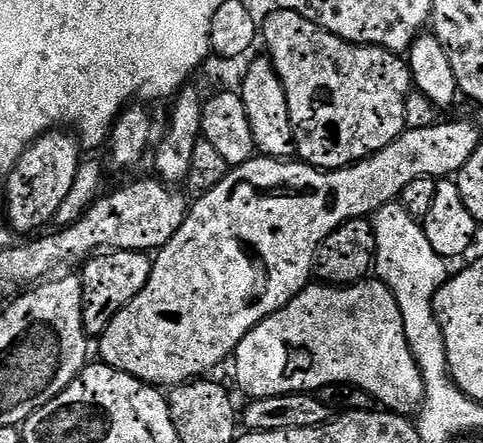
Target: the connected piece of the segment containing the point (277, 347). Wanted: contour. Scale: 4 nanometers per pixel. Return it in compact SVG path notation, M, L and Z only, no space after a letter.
M311 282L302 289L298 295L289 300L279 312L273 312L267 320L263 320L238 343L236 357L238 356L238 384L247 392L247 397L259 400L269 396L283 396L289 392L309 392L317 393L317 388L326 388L329 384L355 384L358 388L363 388L370 396L375 396L379 400L383 409L399 414L411 414L418 407L423 407L426 399L426 378L424 370L419 366L418 359L412 354L408 346L408 338L404 334L404 318L400 314L400 306L396 302L394 295L389 288L381 282L359 282L349 286L331 286L326 282Z

